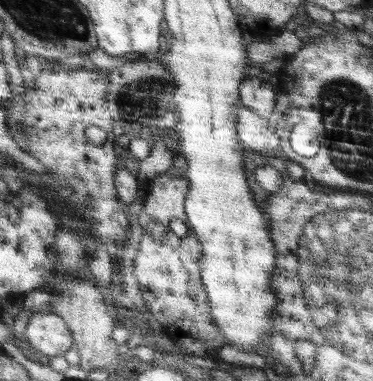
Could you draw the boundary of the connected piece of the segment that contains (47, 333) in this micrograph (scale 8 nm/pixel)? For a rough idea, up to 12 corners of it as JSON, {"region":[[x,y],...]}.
{"region":[[35,313],[24,337],[45,356],[76,346],[65,318]]}

